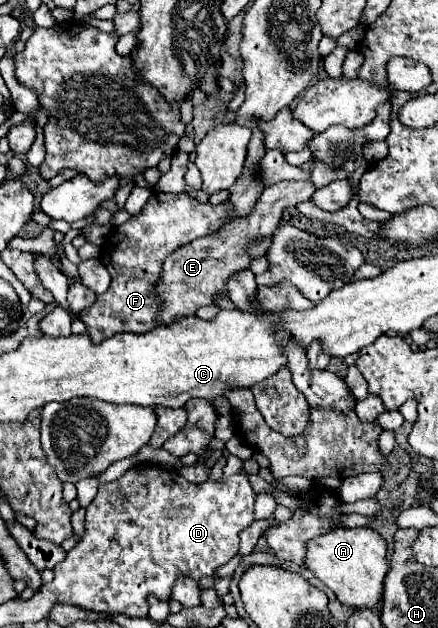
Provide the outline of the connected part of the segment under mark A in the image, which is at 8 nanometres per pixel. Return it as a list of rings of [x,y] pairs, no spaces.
[[[334,528],[306,544],[306,568],[324,582],[336,598],[352,608],[376,610],[382,598],[382,582],[388,572],[386,542],[372,528]]]

